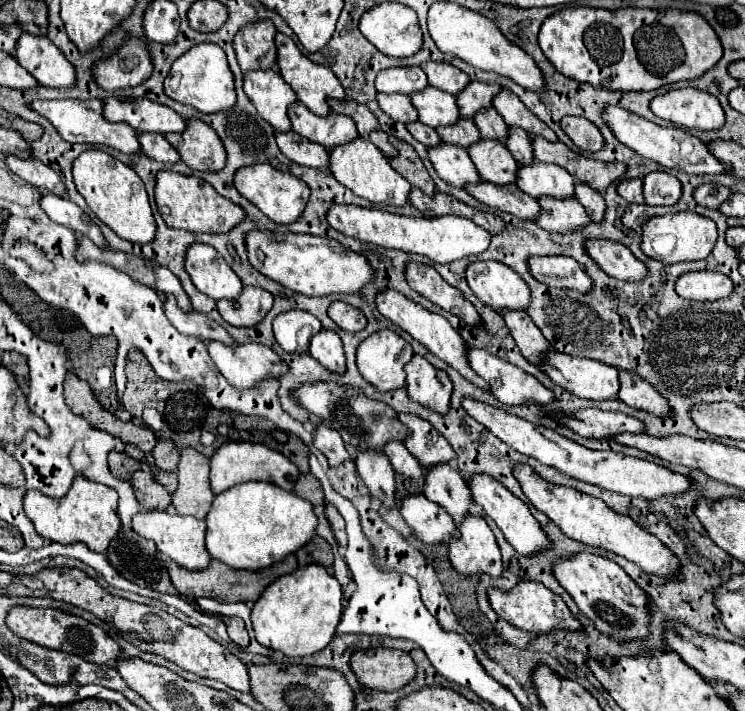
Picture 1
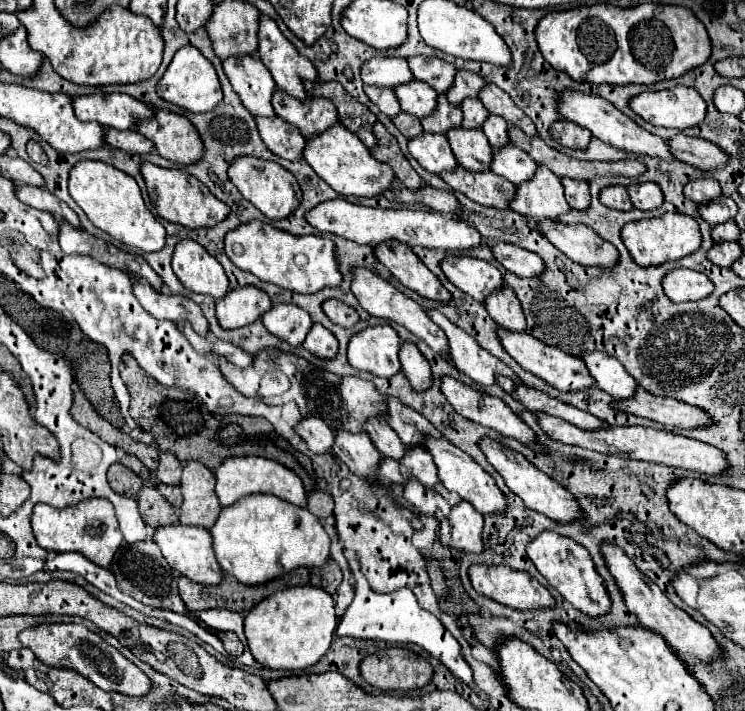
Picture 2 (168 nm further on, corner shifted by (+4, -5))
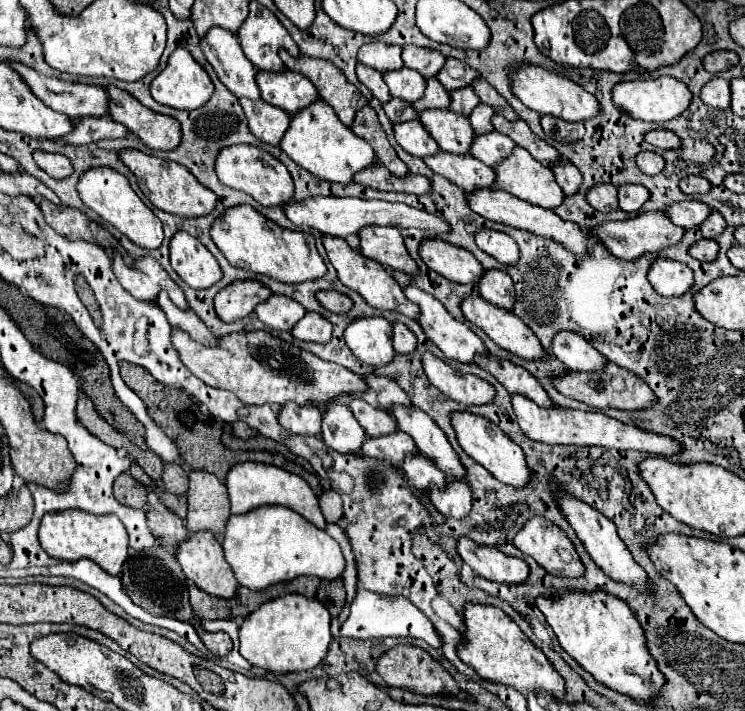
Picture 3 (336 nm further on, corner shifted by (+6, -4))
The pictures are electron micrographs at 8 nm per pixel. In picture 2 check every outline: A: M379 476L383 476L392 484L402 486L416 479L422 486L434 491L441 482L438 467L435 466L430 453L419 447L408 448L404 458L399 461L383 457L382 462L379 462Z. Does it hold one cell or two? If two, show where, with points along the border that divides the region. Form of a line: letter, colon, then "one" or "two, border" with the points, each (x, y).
A: one

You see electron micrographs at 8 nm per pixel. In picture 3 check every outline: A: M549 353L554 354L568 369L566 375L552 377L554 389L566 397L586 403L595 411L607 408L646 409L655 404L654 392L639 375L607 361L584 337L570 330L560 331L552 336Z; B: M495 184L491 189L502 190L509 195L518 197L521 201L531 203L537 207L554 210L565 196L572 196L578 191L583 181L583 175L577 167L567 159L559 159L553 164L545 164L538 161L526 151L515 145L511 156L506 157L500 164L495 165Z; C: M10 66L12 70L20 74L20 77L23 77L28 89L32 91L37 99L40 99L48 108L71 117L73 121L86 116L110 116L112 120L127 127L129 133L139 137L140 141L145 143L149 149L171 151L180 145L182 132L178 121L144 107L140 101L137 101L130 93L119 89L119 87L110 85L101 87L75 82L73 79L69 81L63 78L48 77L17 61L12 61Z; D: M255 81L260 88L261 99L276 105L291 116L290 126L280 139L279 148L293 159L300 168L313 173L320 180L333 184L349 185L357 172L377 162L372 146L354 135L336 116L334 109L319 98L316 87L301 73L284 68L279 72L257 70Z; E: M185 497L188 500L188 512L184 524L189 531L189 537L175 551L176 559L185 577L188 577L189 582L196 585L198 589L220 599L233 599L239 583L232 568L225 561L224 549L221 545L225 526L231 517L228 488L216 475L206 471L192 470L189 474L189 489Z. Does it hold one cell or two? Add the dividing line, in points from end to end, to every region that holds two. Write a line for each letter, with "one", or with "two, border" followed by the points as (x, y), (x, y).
A: two, border (607, 361), (601, 372), (568, 370)
B: two, border (550, 165), (555, 182), (565, 195)
C: two, border (105, 87), (107, 101), (108, 115)
D: two, border (319, 98), (307, 107), (296, 111), (291, 116)
E: two, border (189, 534), (194, 531), (207, 530), (220, 540)

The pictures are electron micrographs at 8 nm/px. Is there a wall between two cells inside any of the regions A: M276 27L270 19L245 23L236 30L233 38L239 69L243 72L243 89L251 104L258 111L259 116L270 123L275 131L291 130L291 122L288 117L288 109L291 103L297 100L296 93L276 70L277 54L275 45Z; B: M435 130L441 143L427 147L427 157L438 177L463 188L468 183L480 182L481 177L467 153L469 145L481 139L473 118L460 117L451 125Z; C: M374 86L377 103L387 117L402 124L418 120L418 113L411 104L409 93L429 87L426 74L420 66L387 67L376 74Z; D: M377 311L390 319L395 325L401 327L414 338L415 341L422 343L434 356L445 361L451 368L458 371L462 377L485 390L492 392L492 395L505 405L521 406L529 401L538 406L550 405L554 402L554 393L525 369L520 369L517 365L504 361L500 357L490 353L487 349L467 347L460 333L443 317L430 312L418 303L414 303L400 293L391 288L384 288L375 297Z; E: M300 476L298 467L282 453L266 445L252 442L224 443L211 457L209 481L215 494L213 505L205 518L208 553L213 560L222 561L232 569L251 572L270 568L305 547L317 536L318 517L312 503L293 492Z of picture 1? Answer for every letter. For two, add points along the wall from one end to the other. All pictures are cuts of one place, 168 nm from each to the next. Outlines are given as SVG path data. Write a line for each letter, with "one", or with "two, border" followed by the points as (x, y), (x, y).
A: two, border (275, 68), (256, 68), (243, 72)
B: two, border (441, 142), (459, 144), (466, 148)
C: two, border (377, 92), (402, 92), (408, 95)
D: two, border (467, 347), (465, 352), (466, 362), (486, 383), (488, 388)
E: two, border (292, 492), (265, 481), (247, 480), (215, 495)

